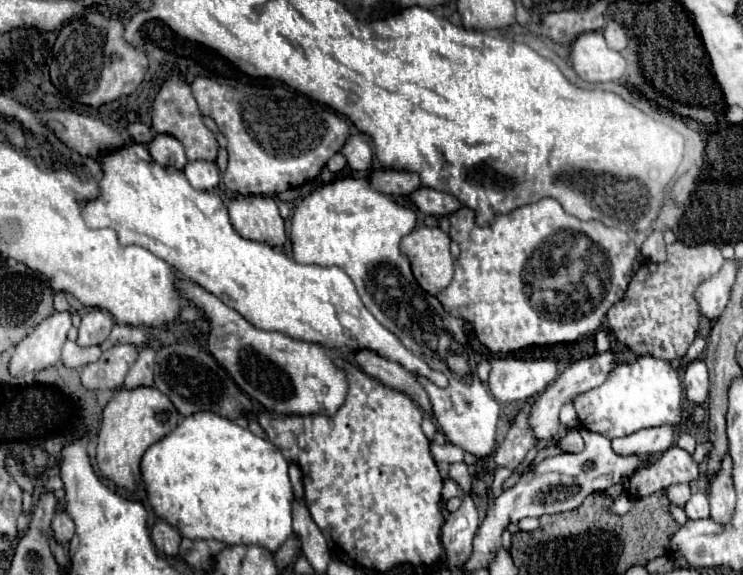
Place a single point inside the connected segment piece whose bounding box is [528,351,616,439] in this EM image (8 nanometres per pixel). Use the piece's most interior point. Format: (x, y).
(591, 372)

